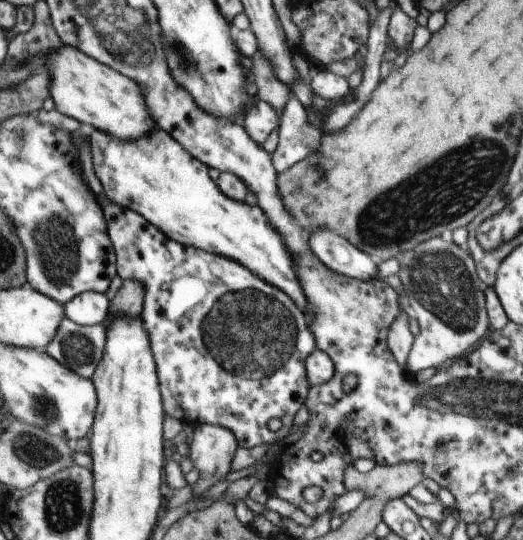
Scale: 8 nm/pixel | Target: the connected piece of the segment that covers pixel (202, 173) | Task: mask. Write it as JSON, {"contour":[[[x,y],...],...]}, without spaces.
{"contour":[[[158,126],[139,141],[115,139],[94,128],[89,128],[87,133],[94,171],[111,202],[131,207],[169,239],[237,259],[237,263],[243,263],[253,275],[279,287],[305,312],[307,296],[297,279],[293,255],[261,207],[229,199],[211,179],[206,165]]]}

